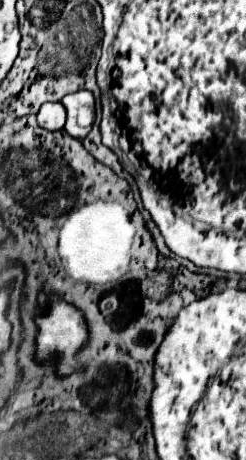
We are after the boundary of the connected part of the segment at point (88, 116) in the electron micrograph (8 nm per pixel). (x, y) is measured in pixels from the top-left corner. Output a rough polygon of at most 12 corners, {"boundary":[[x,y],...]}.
{"boundary":[[89,90],[67,94],[65,132],[85,138],[95,122],[95,96]]}

